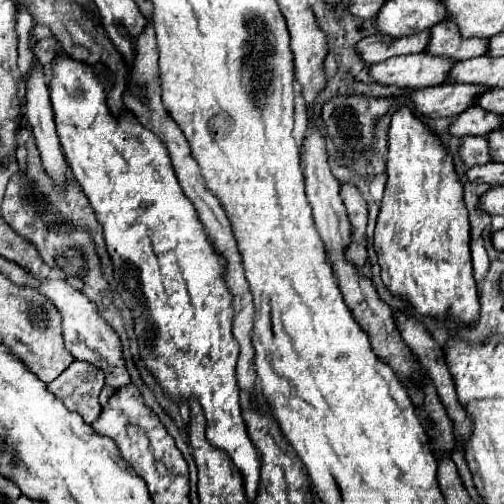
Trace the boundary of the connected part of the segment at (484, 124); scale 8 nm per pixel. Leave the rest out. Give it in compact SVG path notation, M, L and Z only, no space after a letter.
M472 106L466 112L462 112L454 124L450 126L450 132L454 136L486 136L502 126L502 116L494 112L486 112L484 108Z

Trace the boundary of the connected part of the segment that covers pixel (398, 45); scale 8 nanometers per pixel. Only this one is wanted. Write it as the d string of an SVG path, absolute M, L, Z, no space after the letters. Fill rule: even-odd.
M430 30L412 34L412 36L402 36L402 38L392 38L386 34L374 34L358 42L358 52L362 54L364 62L368 64L378 64L384 62L392 56L400 54L416 54L426 50L426 42L430 40Z

